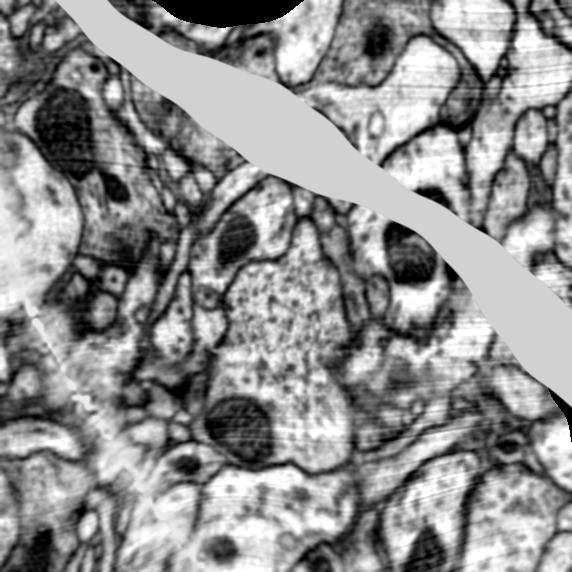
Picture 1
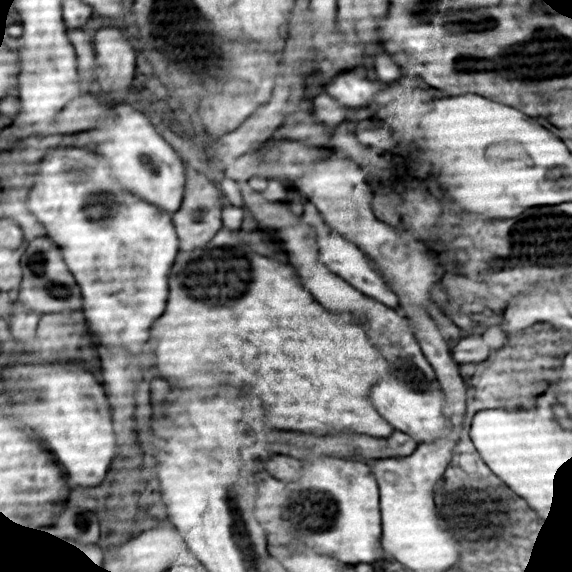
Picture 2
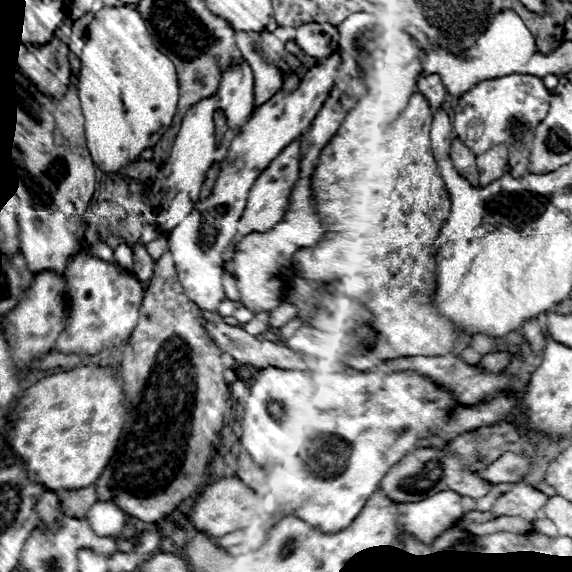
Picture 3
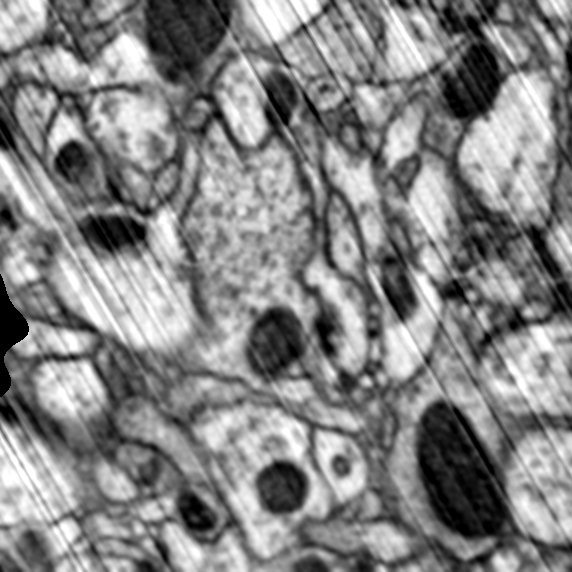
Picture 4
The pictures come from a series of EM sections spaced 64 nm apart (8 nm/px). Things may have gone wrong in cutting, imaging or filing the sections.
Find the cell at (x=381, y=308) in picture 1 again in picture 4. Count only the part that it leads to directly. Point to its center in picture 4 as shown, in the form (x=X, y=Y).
(x=141, y=184)

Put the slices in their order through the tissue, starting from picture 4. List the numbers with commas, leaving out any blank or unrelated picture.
4, 3, 2, 1

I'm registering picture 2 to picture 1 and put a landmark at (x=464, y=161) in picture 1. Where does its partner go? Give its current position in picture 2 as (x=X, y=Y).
(x=340, y=563)

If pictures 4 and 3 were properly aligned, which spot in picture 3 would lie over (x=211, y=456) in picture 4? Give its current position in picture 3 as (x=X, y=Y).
(x=408, y=430)

